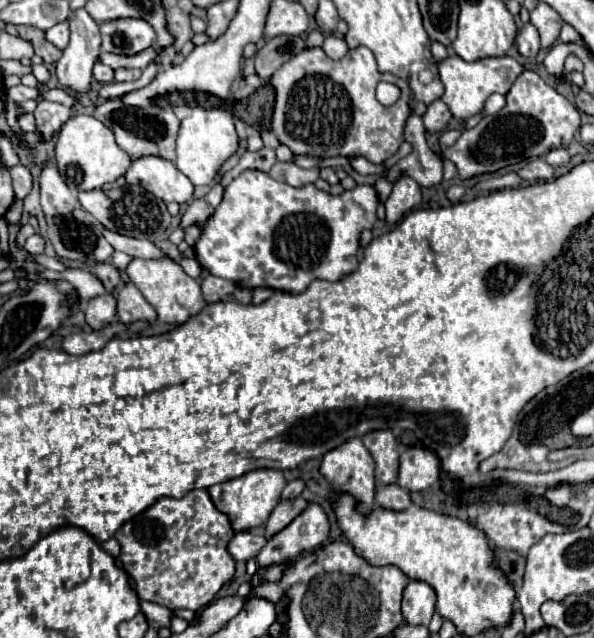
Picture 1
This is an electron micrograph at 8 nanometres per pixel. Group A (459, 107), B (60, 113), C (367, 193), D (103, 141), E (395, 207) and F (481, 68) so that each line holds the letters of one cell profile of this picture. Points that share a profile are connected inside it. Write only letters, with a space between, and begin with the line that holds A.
A F
B
C
D
E

